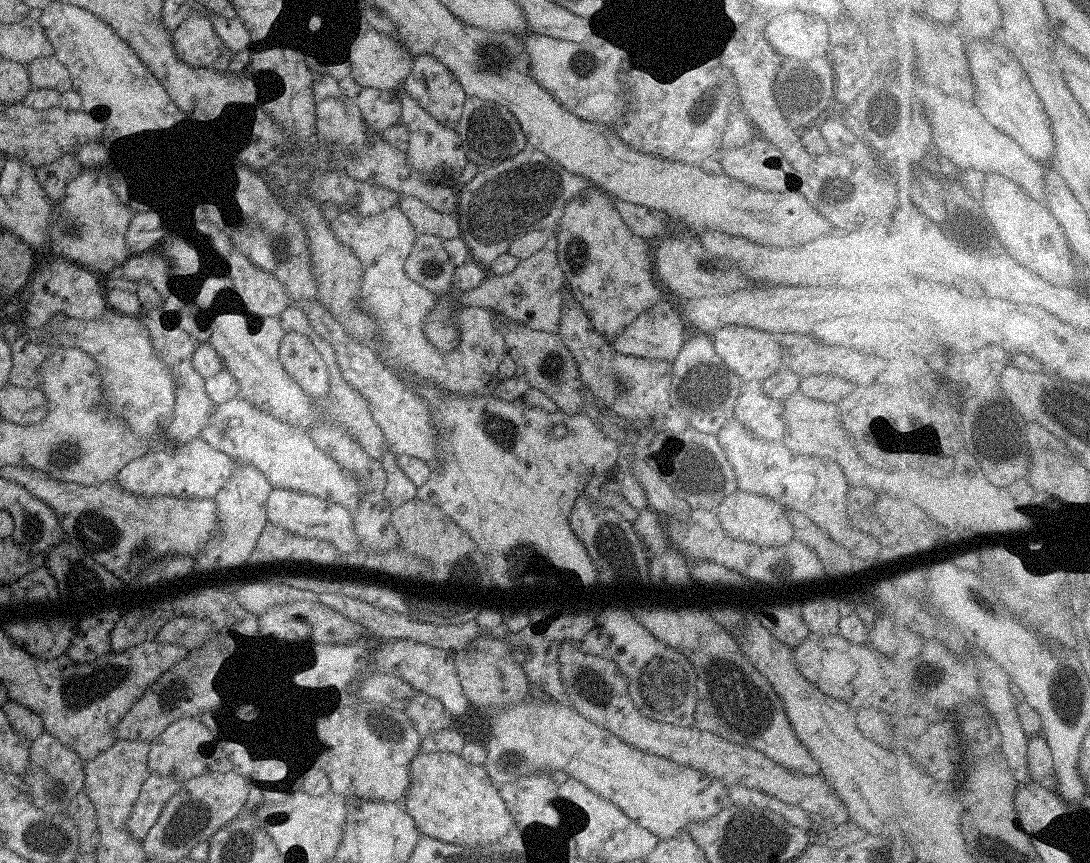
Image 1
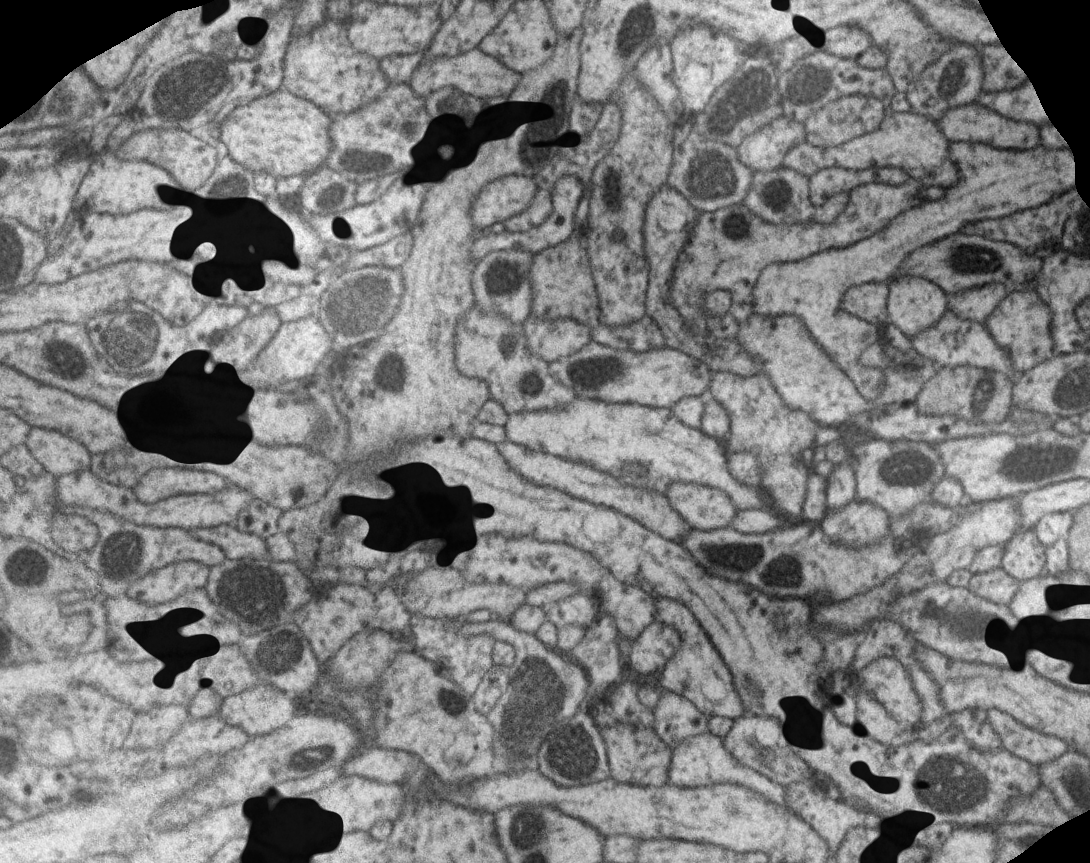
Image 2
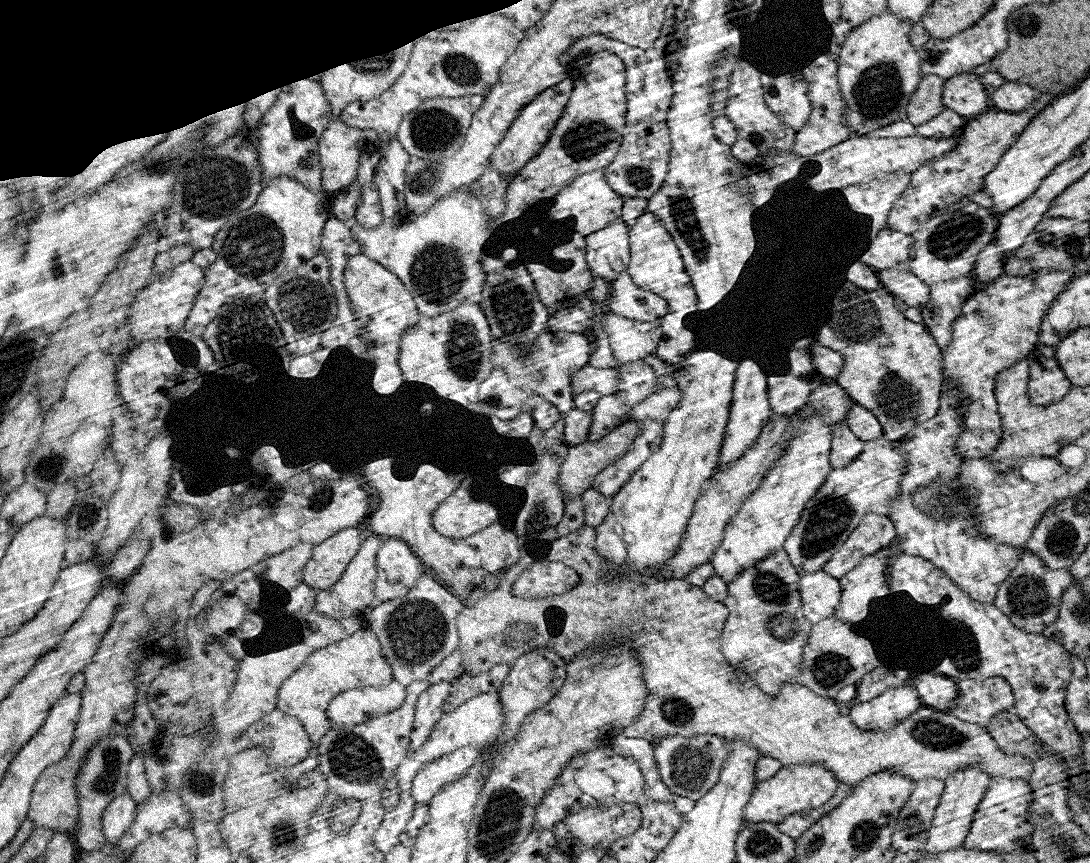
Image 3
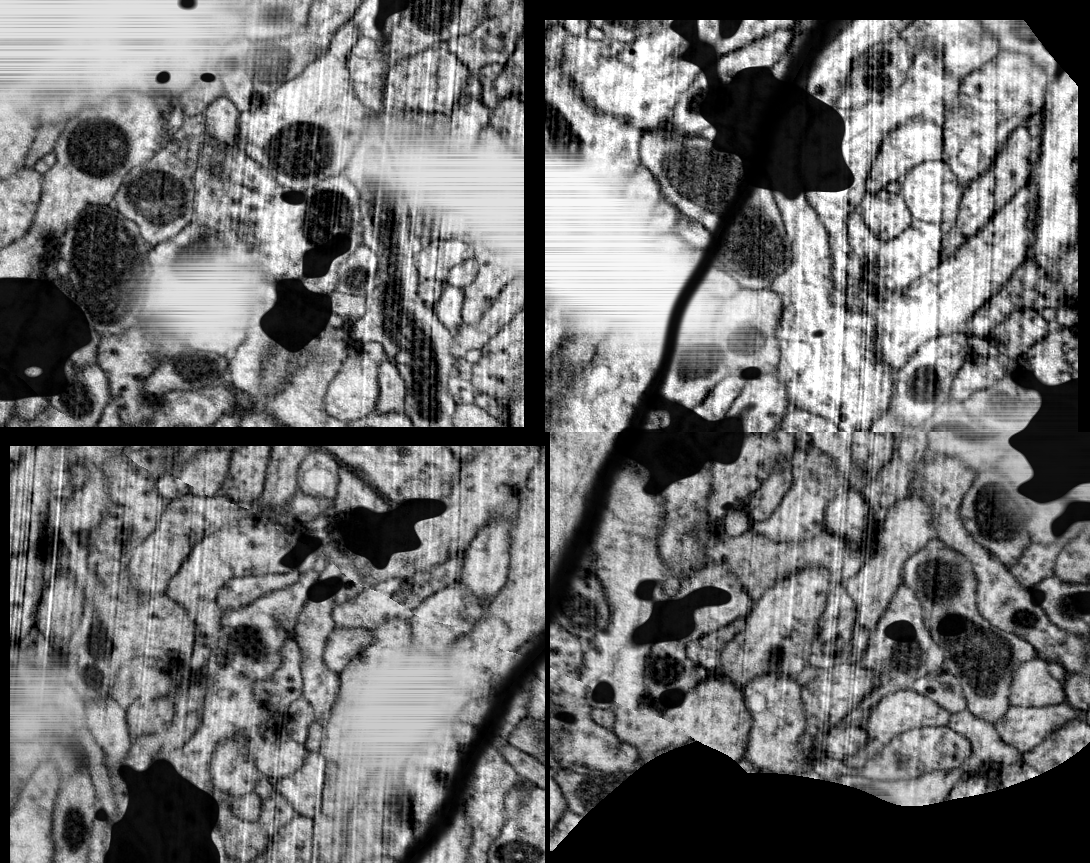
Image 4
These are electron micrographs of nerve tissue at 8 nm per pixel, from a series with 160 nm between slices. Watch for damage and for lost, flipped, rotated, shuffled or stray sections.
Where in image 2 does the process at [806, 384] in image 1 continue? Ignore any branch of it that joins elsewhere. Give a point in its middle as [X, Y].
[150, 730]

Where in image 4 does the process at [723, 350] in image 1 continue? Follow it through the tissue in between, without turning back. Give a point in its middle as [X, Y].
[245, 480]

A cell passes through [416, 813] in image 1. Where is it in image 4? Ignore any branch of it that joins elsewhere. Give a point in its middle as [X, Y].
[706, 733]

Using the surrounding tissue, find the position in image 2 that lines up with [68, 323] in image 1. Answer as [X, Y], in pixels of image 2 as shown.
[857, 392]

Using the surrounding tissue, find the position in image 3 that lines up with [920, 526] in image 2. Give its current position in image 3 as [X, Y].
[914, 194]

